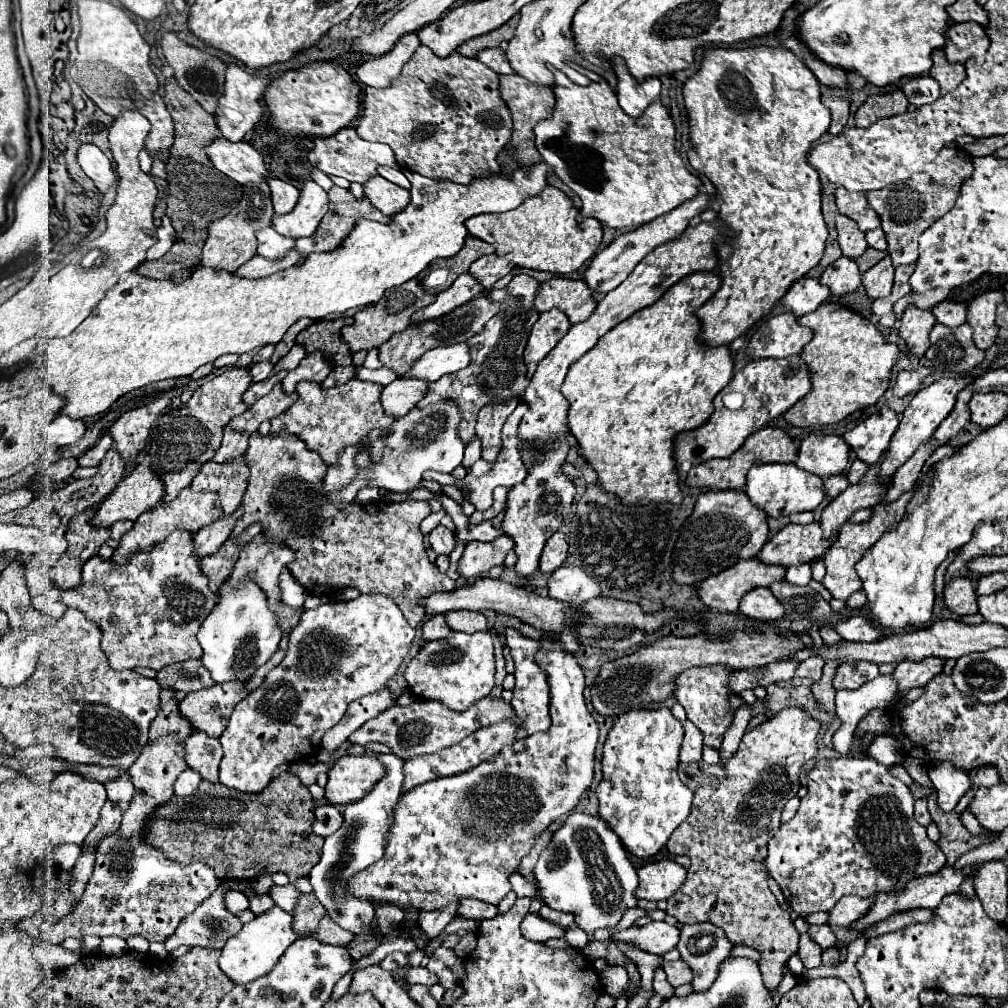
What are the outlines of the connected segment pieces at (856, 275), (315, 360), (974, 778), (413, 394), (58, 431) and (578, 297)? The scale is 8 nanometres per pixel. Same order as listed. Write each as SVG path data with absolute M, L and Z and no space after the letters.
M839 257L823 271L819 283L827 285L833 295L845 295L845 293L853 293L861 285L861 273L853 259Z
M317 351L317 353L307 355L307 357L299 363L297 369L289 371L281 385L283 385L285 393L289 393L289 391L293 393L299 381L307 379L307 381L317 381L317 383L319 383L319 381L323 381L323 379L329 375L329 371L331 371L331 367L329 367L329 363L325 361L323 353Z
M993 767L973 769L973 771L969 773L969 779L971 779L971 789L973 789L973 787L991 787L991 785L997 785L997 783L999 783L997 769L993 769Z
M401 377L383 387L381 391L381 405L387 415L399 419L407 415L425 395L429 381L415 379L415 377Z
M59 415L49 427L43 429L43 437L55 447L67 447L77 443L85 433L83 421L73 421L67 415Z
M553 277L551 281L545 281L541 285L535 297L535 309L543 313L553 307L565 311L571 323L579 323L597 309L597 299L593 297L593 291L585 285L585 281Z

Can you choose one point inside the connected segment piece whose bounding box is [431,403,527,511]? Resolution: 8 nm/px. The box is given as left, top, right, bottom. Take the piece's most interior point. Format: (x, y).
(480, 481)

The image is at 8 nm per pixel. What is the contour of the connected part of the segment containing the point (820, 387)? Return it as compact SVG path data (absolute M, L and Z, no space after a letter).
M837 303L819 305L819 309L799 317L799 323L811 327L815 333L801 351L801 359L811 369L813 389L785 413L785 421L795 427L833 425L857 409L875 405L889 389L899 347L887 343L869 319Z

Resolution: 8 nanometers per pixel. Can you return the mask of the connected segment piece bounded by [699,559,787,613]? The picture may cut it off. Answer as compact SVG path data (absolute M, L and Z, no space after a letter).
M759 559L737 561L719 575L707 577L699 587L699 597L709 609L735 613L739 611L739 601L745 593L755 587L769 587L771 583L781 581L785 571L787 567L783 565L765 565Z

